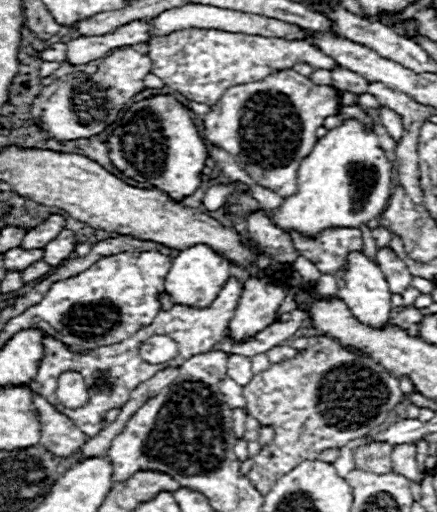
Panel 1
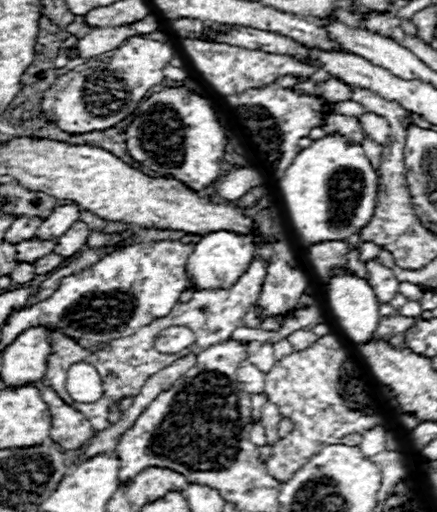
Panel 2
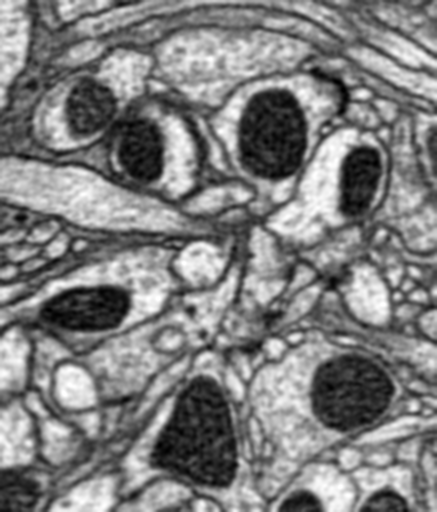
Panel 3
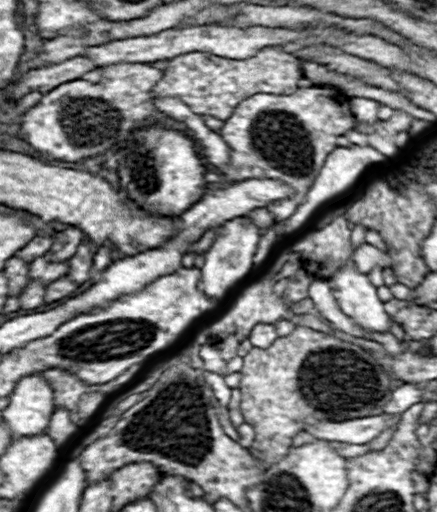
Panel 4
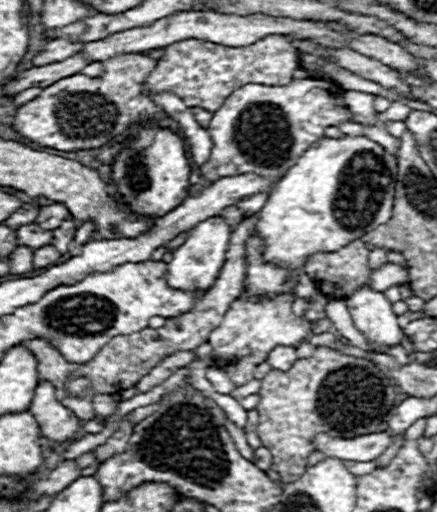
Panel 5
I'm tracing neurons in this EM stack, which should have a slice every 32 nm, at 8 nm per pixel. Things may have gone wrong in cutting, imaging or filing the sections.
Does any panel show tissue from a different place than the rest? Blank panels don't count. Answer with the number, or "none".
none

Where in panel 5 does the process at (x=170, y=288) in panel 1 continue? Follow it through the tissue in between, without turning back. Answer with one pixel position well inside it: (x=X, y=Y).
(x=195, y=264)

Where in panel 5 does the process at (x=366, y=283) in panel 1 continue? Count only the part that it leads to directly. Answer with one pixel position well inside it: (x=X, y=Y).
(x=370, y=312)

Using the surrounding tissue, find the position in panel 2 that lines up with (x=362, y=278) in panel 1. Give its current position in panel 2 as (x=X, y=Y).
(x=345, y=289)

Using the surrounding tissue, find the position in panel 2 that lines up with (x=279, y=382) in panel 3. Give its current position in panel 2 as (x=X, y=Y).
(x=303, y=370)

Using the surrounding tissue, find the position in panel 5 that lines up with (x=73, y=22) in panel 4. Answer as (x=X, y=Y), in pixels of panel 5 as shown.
(x=76, y=19)

